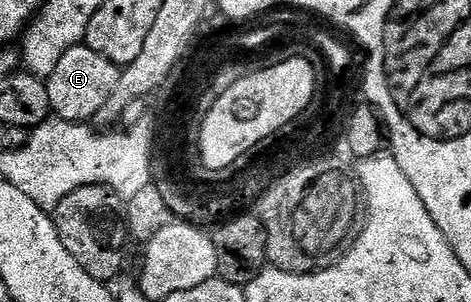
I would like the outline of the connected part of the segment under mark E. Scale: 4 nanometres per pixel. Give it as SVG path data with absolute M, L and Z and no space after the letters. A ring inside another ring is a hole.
M84 44L71 48L71 52L63 52L63 60L59 60L55 72L47 80L52 113L63 121L88 123L96 119L97 113L111 100L115 88L119 88L122 67L116 66L107 56L99 56Z

